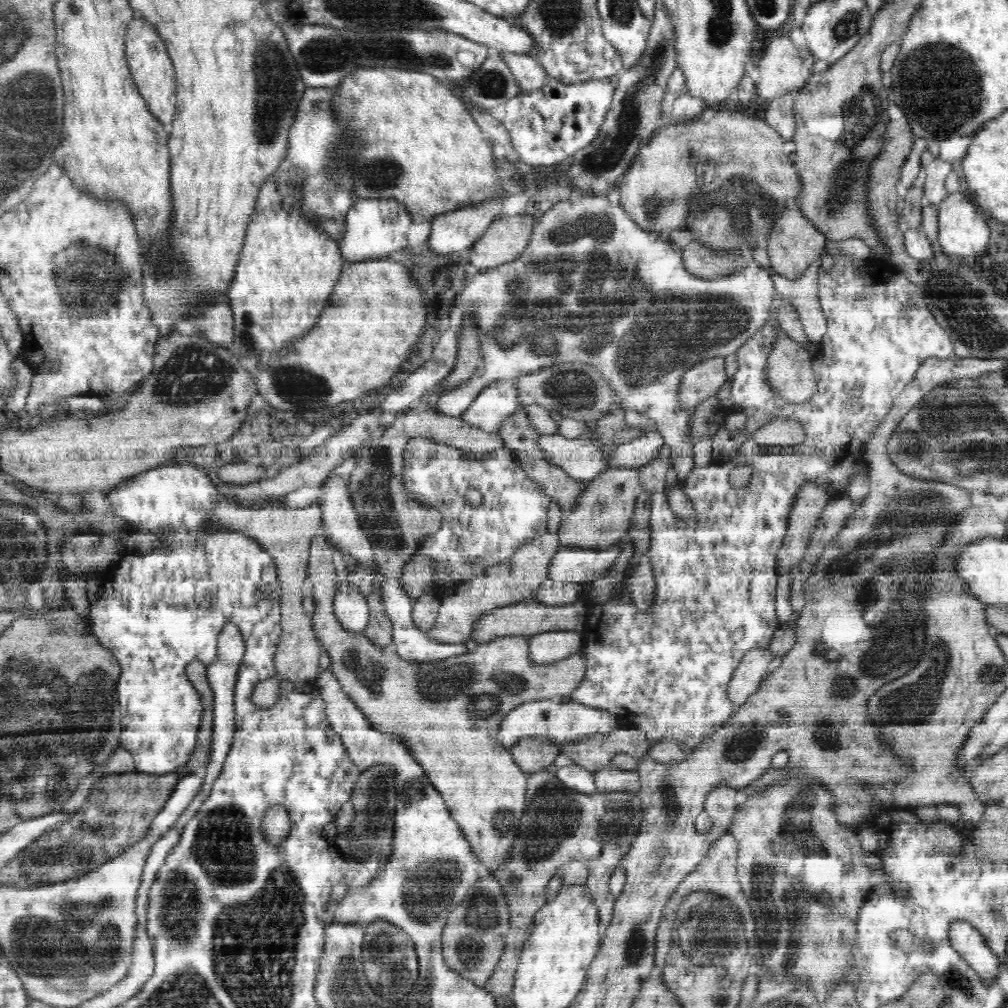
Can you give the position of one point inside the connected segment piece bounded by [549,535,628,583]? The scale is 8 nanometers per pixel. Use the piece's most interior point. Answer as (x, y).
(585, 565)

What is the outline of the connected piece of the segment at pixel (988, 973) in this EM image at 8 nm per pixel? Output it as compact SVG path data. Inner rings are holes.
M966 921L956 922L950 928L950 941L952 948L963 956L986 985L997 979L1002 970L1002 959L988 948L979 930Z

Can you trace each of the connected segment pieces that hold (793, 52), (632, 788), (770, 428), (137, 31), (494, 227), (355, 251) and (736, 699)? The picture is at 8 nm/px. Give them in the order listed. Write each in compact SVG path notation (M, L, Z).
M780 36L774 38L768 48L756 59L759 72L757 80L757 96L764 98L767 102L788 93L795 93L802 88L810 78L810 69L817 58L807 47L794 47L790 37Z
M604 766L594 772L597 794L603 792L626 791L637 793L640 790L639 774L636 770L624 771L613 766Z
M783 417L767 423L752 433L751 437L758 446L790 447L791 444L800 444L804 441L805 432L795 419Z
M143 17L132 19L126 33L125 52L131 69L131 78L135 80L139 93L147 100L151 113L168 128L176 114L177 86L175 68L167 53L166 44L155 31L155 26L148 24Z
M524 213L510 216L500 216L483 233L482 236L470 247L472 250L468 261L478 271L496 268L508 261L516 260L529 243L533 228L536 224L534 213Z
M368 197L358 199L345 214L345 232L339 242L345 262L369 258L384 258L392 252L401 252L408 247L407 232L413 223L411 213L402 201L394 197Z
M767 648L748 651L743 656L728 684L728 696L734 704L743 705L758 690L774 658Z

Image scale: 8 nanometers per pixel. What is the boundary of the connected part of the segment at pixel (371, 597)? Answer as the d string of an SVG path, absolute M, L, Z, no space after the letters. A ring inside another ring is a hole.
M374 585L373 592L366 596L366 604L368 605L368 622L365 635L376 642L372 642L374 646L382 646L384 650L392 645L393 624L386 614L382 597L380 596L380 588Z

